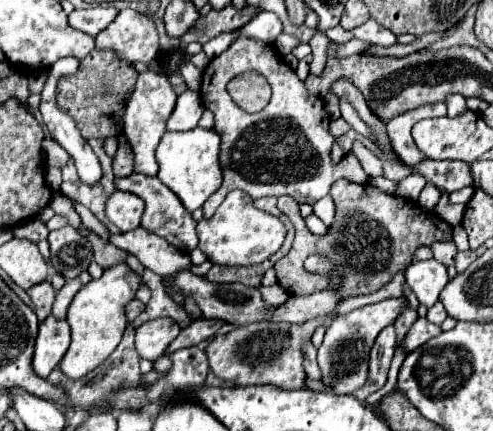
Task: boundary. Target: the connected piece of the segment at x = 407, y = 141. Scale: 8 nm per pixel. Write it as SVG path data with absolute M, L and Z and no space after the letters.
M424 105L410 113L404 113L396 119L392 119L386 125L386 135L390 139L392 149L398 153L398 157L409 166L413 166L427 157L417 148L411 135L412 125L426 117L444 117L446 105Z

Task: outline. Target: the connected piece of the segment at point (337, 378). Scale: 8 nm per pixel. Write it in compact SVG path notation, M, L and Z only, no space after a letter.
M404 297L398 299L386 299L374 305L366 305L360 309L354 309L346 315L338 315L332 319L330 327L326 329L324 341L318 349L318 365L322 371L322 383L330 387L336 395L348 395L360 389L368 379L368 355L374 345L374 339L378 333L392 325L398 313L402 311L402 305L406 305Z

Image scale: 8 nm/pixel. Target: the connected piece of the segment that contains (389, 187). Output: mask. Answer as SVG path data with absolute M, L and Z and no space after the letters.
M374 177L370 183L372 183L374 187L378 187L380 191L384 191L384 193L390 193L390 195L396 193L396 183L390 181L390 179L386 179L386 177Z

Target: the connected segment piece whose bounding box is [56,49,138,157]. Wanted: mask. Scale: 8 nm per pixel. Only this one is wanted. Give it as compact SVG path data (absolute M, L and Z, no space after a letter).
M92 49L86 59L80 61L80 67L72 75L60 77L57 84L56 100L66 113L76 121L84 139L100 137L104 139L104 151L112 157L118 149L114 135L122 133L122 113L126 109L127 96L135 88L138 72L127 62L120 61L110 49Z

